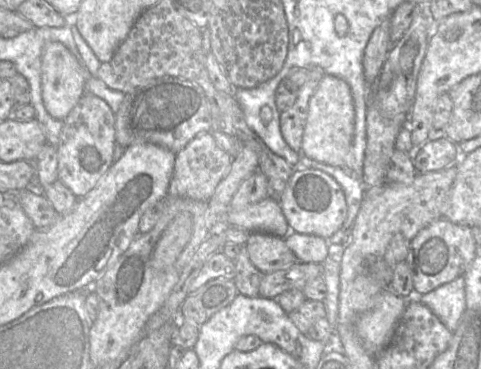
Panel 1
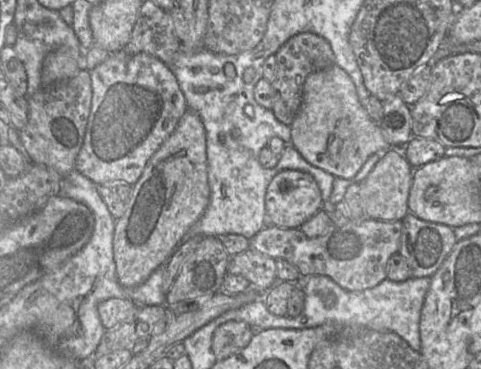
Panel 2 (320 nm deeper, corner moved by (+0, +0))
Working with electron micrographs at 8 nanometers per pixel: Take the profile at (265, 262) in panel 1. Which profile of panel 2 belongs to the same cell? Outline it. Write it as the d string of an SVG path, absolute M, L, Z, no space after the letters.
M350 220L343 225L330 223L323 235L309 238L300 228L267 224L250 239L250 248L275 260L288 261L298 269L302 279L325 275L345 290L363 291L387 278L388 262L394 254L399 253L402 228L402 220Z

